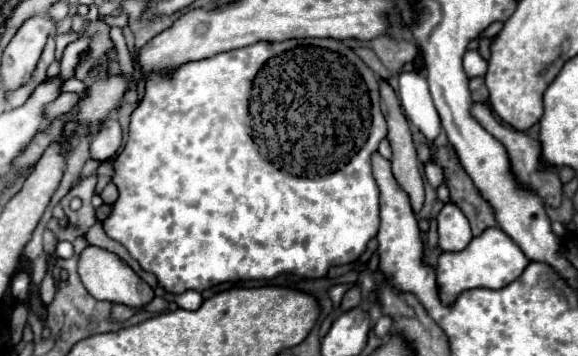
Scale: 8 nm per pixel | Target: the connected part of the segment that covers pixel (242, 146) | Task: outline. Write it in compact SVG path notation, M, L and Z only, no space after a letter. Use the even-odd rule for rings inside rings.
M289 39L281 43L261 41L219 53L209 59L185 63L169 77L151 73L145 83L145 95L131 115L129 139L115 159L113 183L119 189L119 199L115 201L113 211L103 227L105 233L119 241L145 271L155 273L159 285L173 295L185 293L189 289L203 291L225 281L237 283L249 279L273 279L283 273L307 279L325 277L329 267L347 265L359 259L367 249L367 243L377 235L379 187L371 175L371 153L375 153L381 139L385 137L387 123L379 107L377 77L351 47L337 39ZM279 169L297 169L297 175Z

